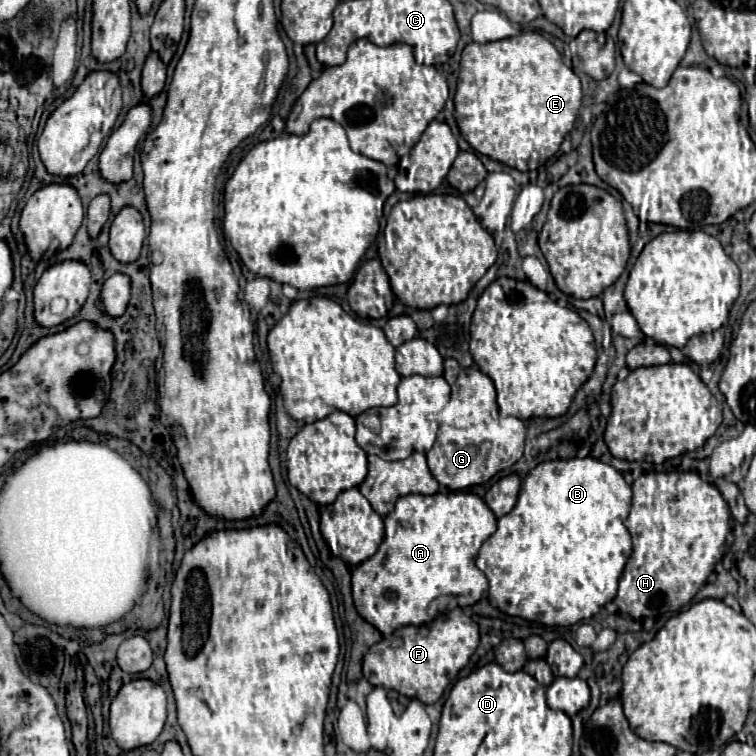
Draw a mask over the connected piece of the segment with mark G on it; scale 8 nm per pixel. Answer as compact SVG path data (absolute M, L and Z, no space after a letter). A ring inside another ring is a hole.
M478 367L464 369L456 379L456 389L448 405L438 413L438 437L426 453L434 479L452 491L486 483L492 475L512 467L524 451L526 427L516 417L502 417L496 405L496 389L492 379Z

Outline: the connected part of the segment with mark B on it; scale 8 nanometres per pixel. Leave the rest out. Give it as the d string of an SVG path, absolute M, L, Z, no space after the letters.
M556 459L534 467L522 483L518 503L508 515L498 519L496 533L484 541L476 557L476 567L490 583L490 603L506 615L542 625L568 627L594 617L616 597L618 579L632 555L630 533L624 525L630 503L630 485L612 465L598 459Z

